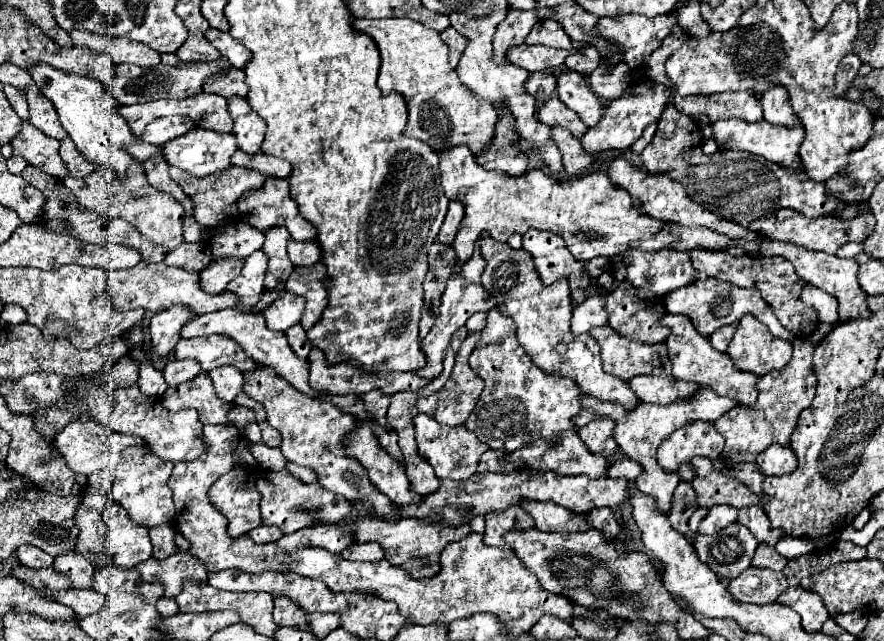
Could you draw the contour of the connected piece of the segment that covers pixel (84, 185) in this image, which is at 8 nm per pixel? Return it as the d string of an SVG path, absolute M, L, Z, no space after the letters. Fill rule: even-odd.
M135 161L135 165L127 169L127 177L115 177L111 169L95 169L89 177L83 179L65 177L63 185L75 193L75 199L83 209L97 211L99 215L121 217L135 225L143 233L143 237L155 241L157 245L163 245L165 249L175 249L183 243L183 207L171 195L157 191L149 185L143 173L143 165L139 161Z

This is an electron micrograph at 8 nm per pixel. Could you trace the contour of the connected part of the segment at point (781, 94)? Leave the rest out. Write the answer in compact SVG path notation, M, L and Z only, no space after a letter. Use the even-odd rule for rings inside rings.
M771 85L771 89L763 91L761 105L765 113L765 121L773 125L785 125L785 127L797 127L799 119L791 109L789 93L783 89L783 85Z

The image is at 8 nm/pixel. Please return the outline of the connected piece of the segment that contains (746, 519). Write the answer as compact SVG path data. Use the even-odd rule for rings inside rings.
M759 505L739 509L737 521L743 523L759 541L765 541L765 543L771 545L771 547L775 547L775 543L785 535L783 531L769 527L769 519L767 519L763 507L759 507Z

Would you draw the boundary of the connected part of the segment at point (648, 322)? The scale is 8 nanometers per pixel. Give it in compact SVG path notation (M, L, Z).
M629 281L621 283L617 289L613 289L607 295L607 305L605 307L607 307L607 313L609 313L611 327L627 339L641 341L641 343L661 343L671 333L671 329L667 329L659 323L661 317L667 313L667 309L663 307L663 297L659 297L659 295L647 297L639 289L635 289Z

